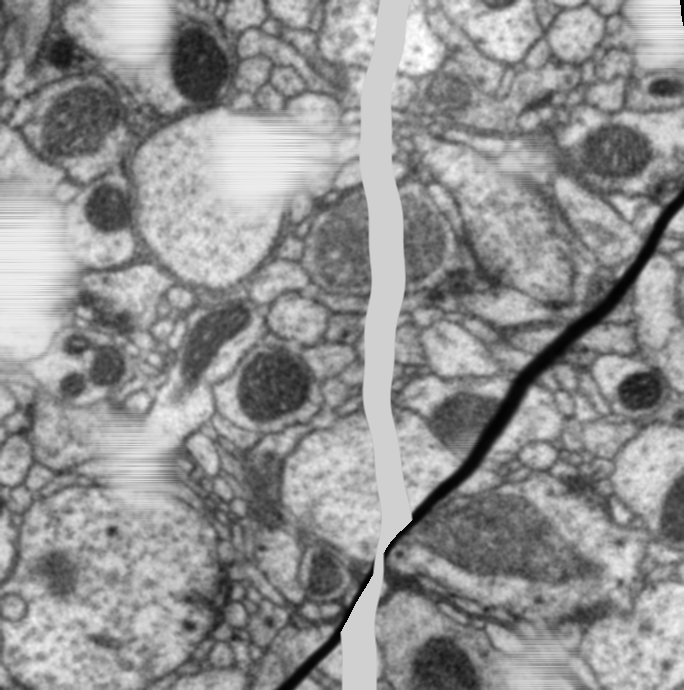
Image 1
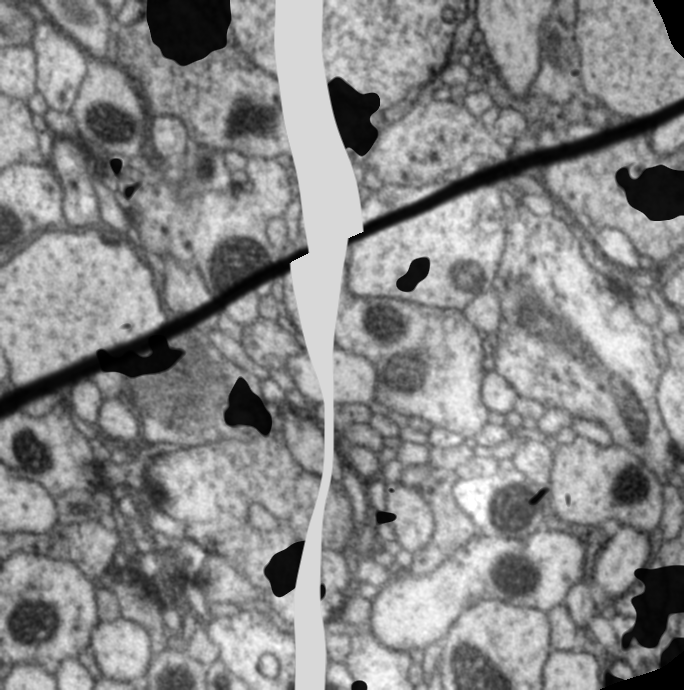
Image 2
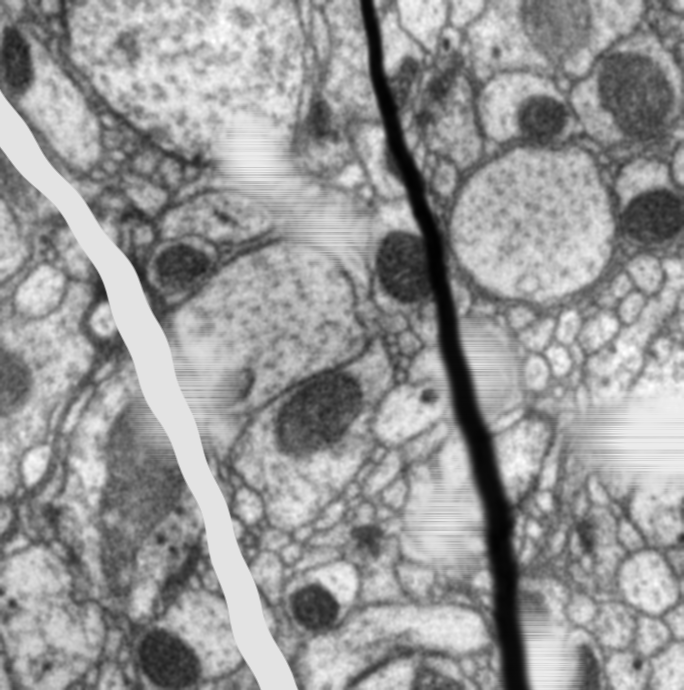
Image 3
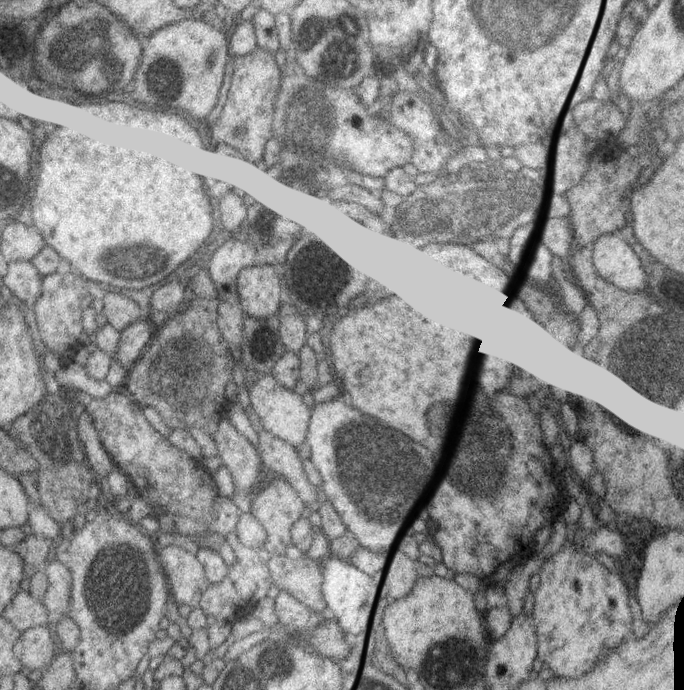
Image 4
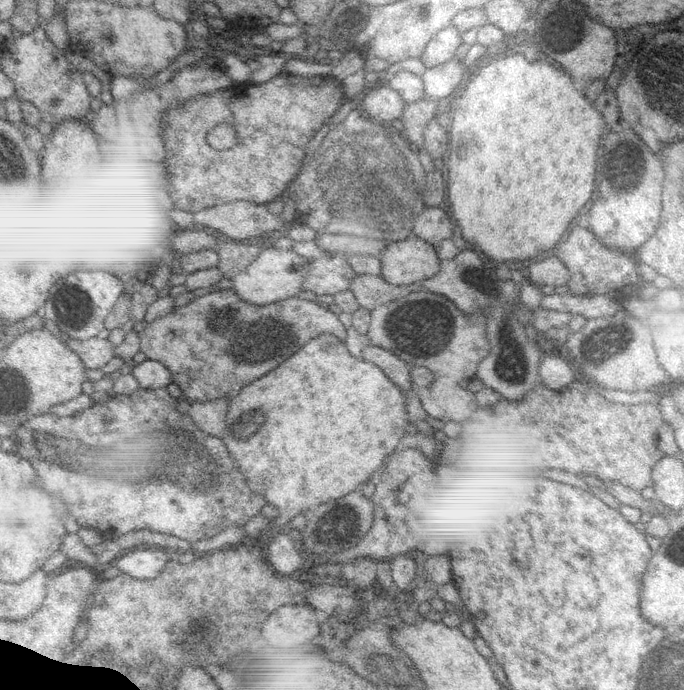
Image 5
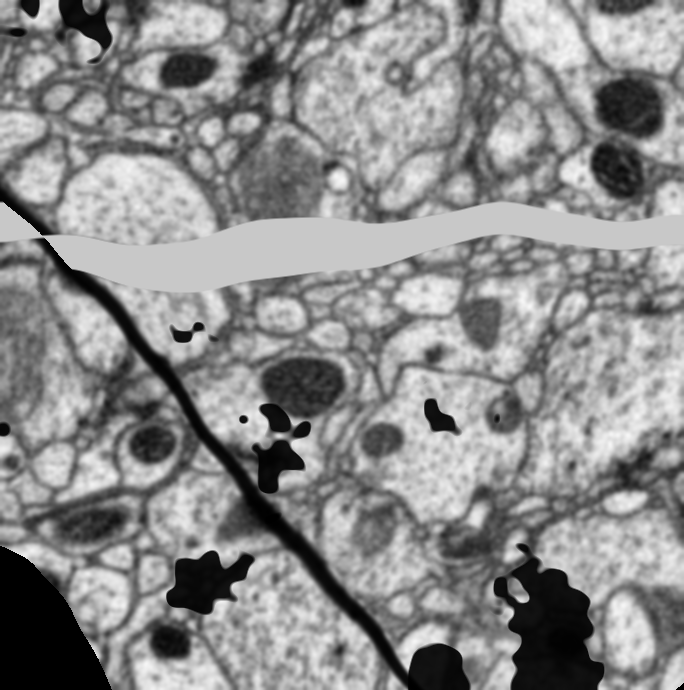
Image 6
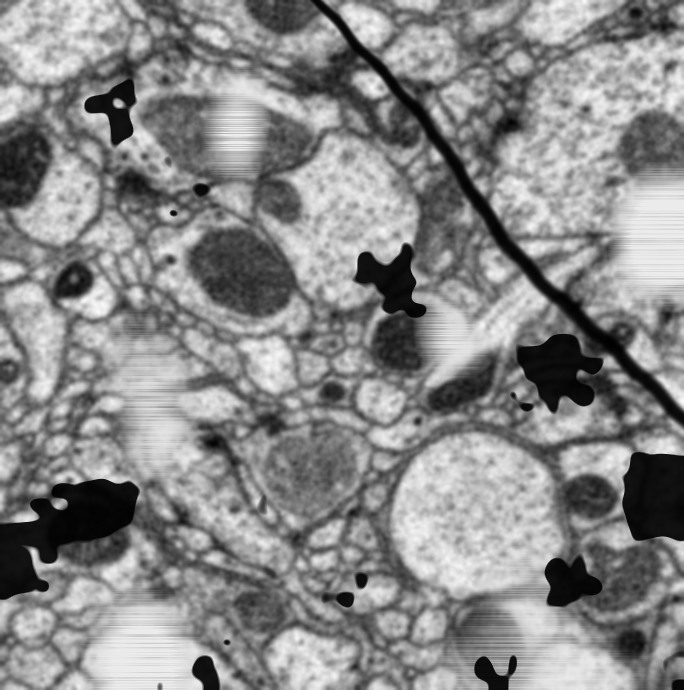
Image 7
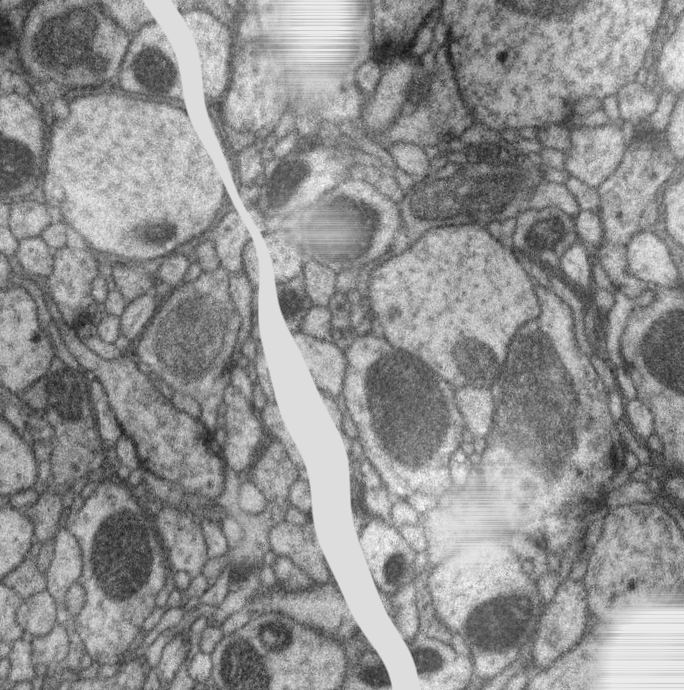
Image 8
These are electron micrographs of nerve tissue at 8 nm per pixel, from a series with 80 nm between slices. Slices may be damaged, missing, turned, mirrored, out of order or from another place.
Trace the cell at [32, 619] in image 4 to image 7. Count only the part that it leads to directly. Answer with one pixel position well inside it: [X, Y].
[70, 642]

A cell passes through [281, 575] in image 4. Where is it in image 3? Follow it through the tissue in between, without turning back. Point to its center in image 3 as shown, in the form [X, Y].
[375, 555]

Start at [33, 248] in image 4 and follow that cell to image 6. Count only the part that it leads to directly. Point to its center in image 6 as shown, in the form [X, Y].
[91, 108]

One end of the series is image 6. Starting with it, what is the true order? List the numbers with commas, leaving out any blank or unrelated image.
6, 2, 5, 3, 1, 7, 8, 4

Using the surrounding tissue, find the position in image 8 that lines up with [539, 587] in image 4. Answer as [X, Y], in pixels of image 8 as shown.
[595, 537]

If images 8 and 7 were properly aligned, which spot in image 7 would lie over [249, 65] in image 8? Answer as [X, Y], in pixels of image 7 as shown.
[593, 417]

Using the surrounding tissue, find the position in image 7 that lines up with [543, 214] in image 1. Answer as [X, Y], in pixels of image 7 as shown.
[163, 489]

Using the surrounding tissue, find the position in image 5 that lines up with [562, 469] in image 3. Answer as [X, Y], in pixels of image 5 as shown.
[301, 56]

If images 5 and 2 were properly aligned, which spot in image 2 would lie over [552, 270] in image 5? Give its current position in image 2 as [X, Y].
[114, 218]

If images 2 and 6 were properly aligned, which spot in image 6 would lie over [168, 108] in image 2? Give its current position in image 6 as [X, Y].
[205, 478]

